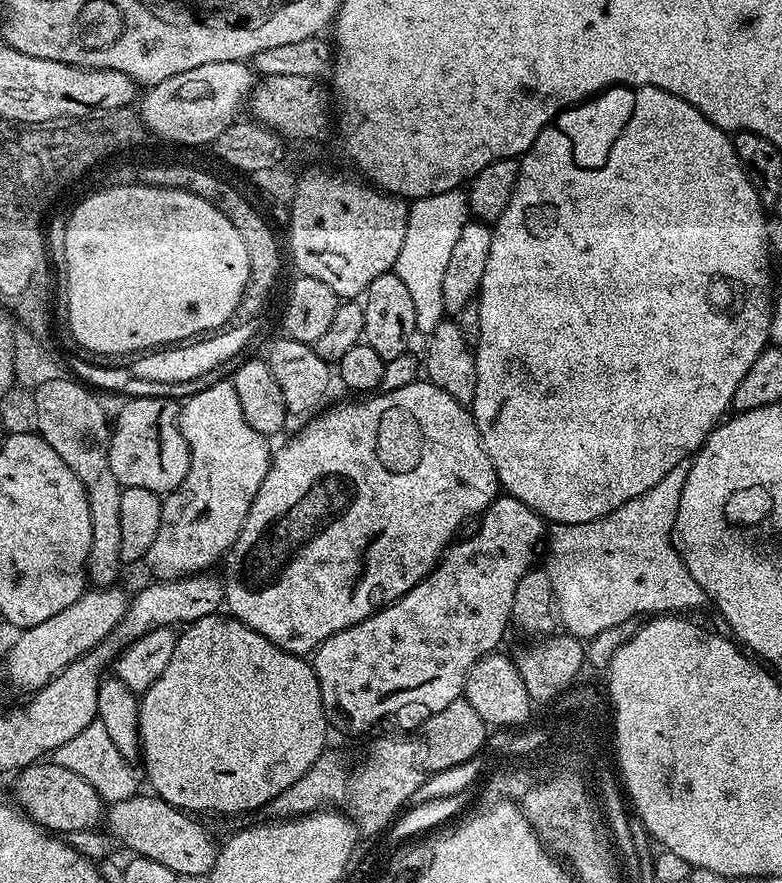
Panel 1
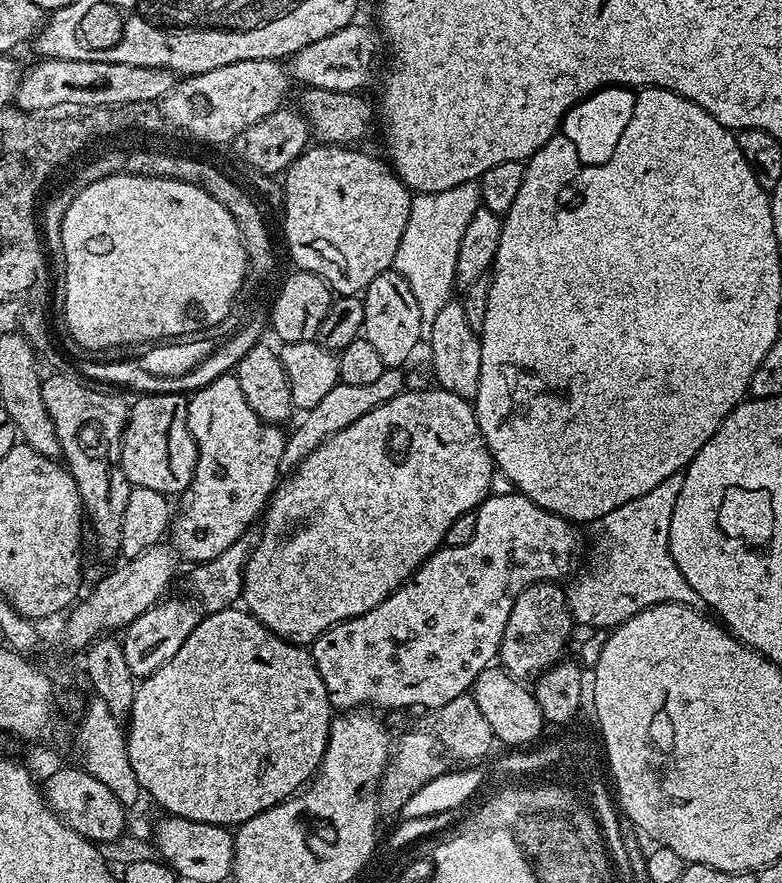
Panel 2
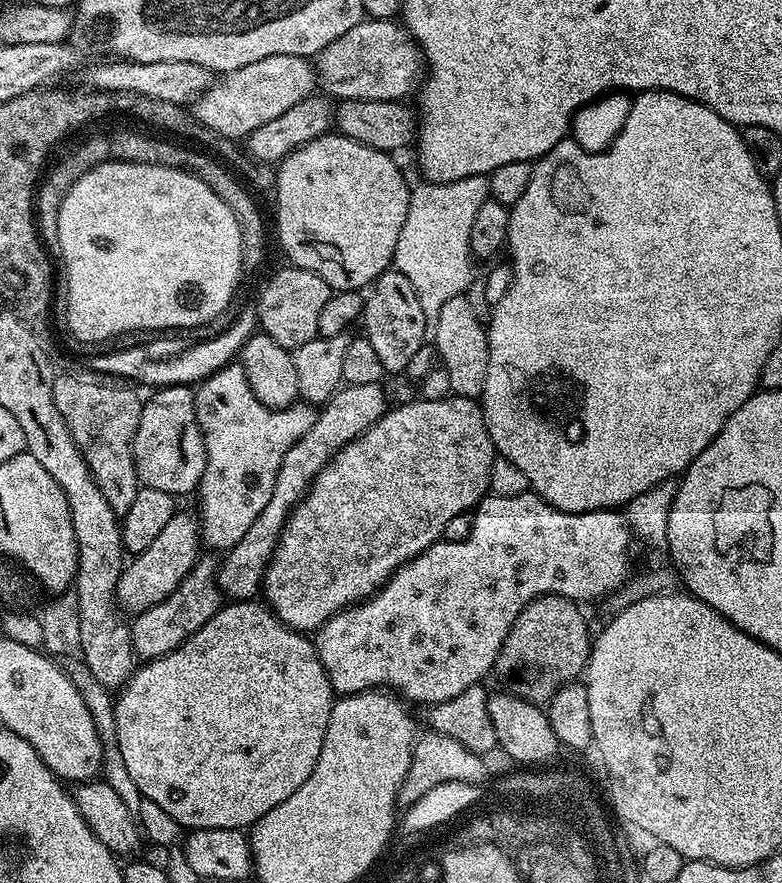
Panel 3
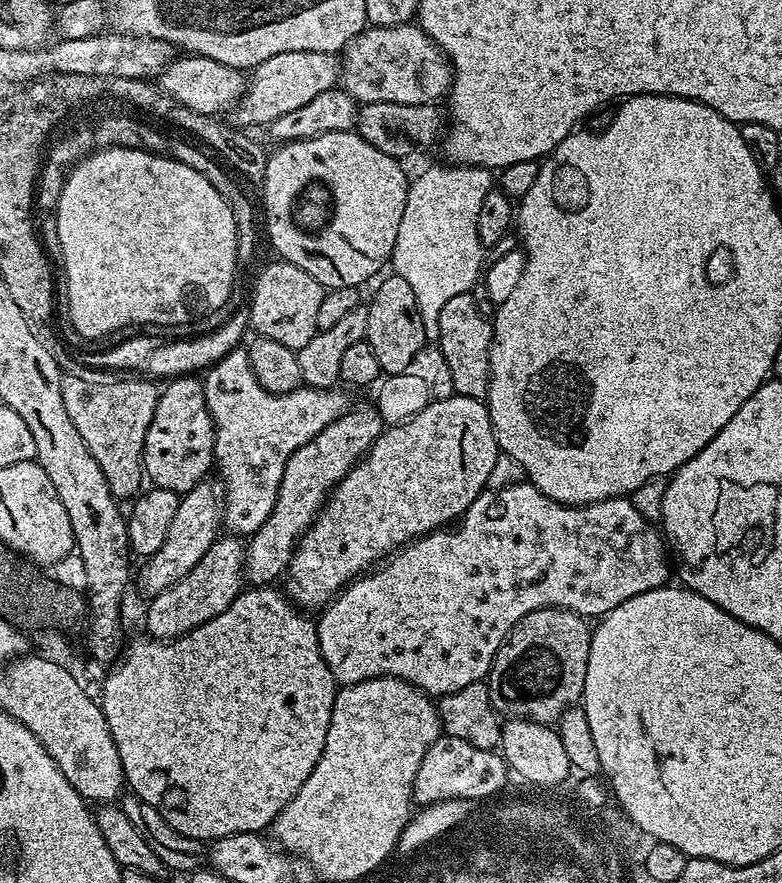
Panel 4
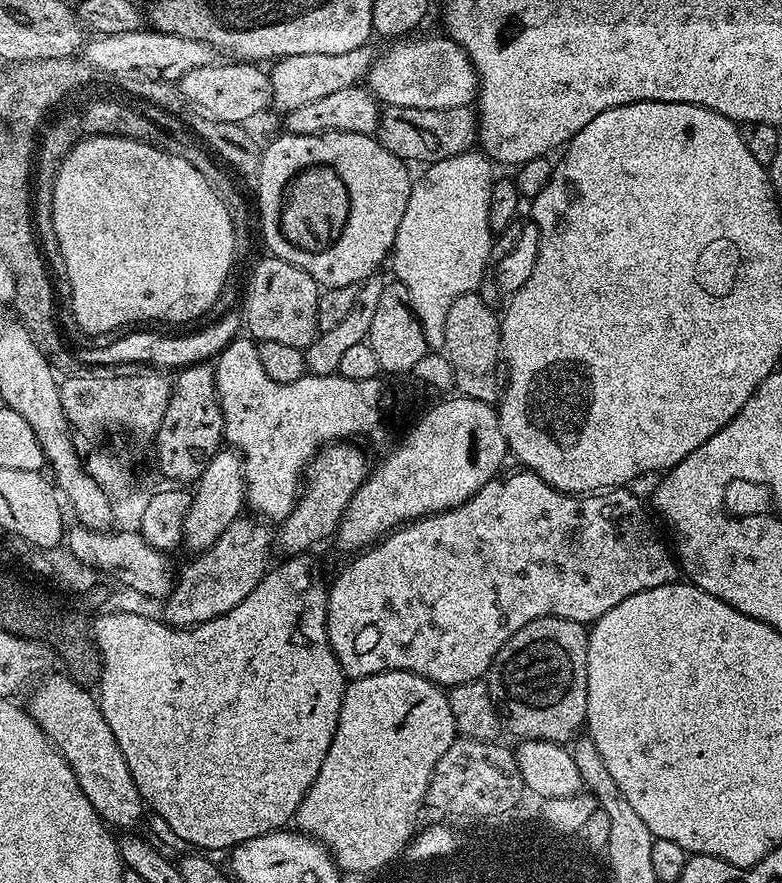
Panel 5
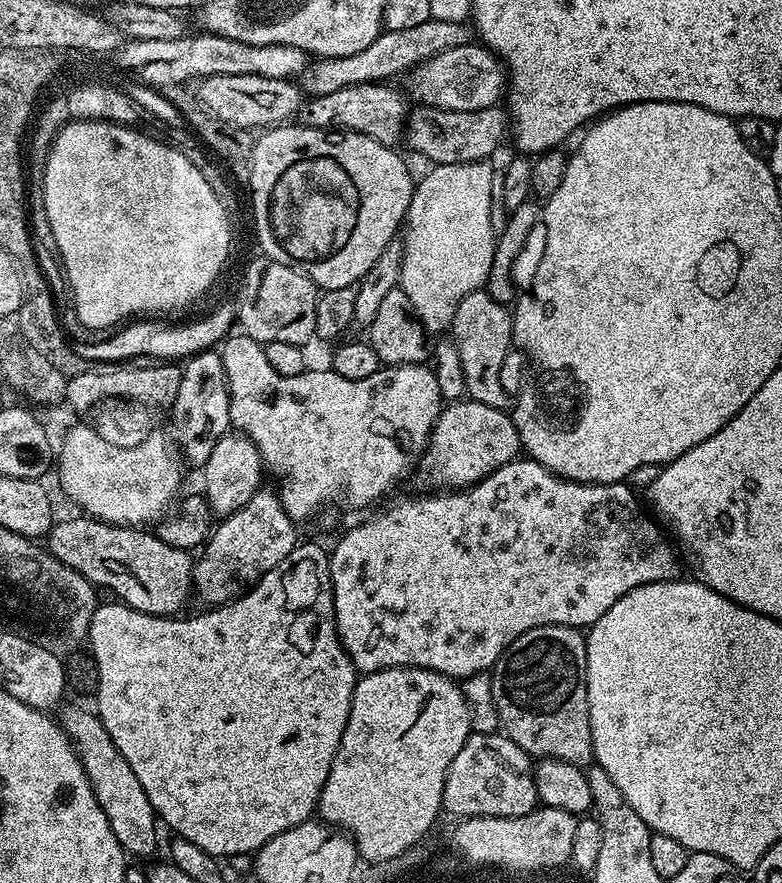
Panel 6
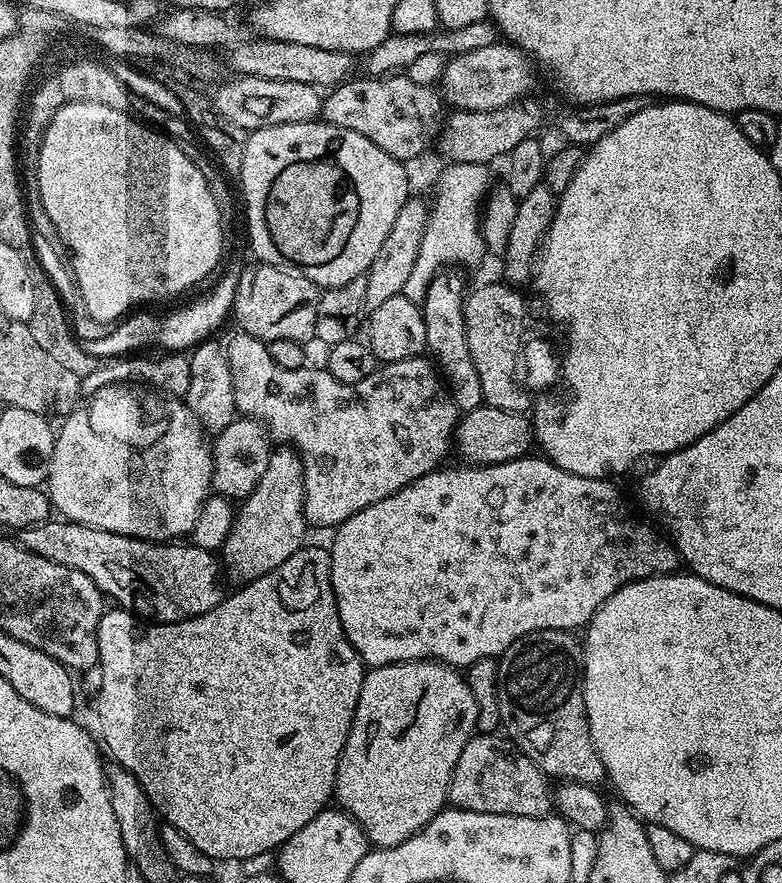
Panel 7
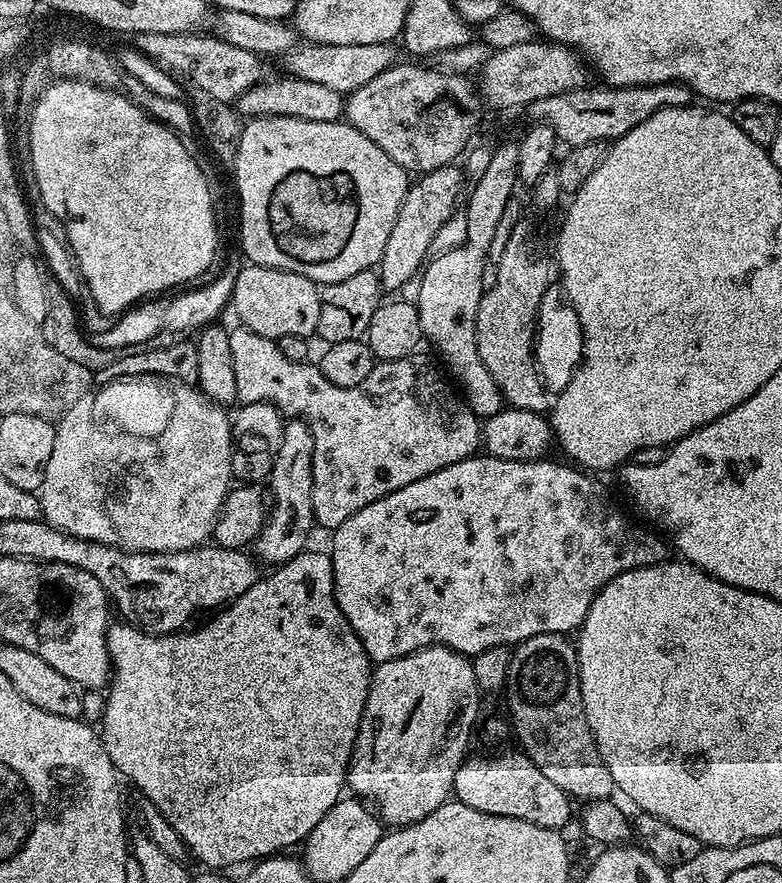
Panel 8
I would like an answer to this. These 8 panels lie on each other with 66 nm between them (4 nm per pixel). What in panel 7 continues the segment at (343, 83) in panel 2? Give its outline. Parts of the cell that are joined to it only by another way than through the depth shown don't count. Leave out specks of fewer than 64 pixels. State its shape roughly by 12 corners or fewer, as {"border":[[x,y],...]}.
{"border":[[497,42],[452,56],[438,88],[453,109],[525,99],[537,65]]}

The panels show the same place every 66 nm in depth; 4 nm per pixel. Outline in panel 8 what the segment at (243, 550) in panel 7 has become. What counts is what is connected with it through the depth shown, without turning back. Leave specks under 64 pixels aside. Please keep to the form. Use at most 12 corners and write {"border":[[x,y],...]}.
{"border":[[285,423],[266,481],[276,503],[254,541],[261,565],[307,547],[313,435]]}

